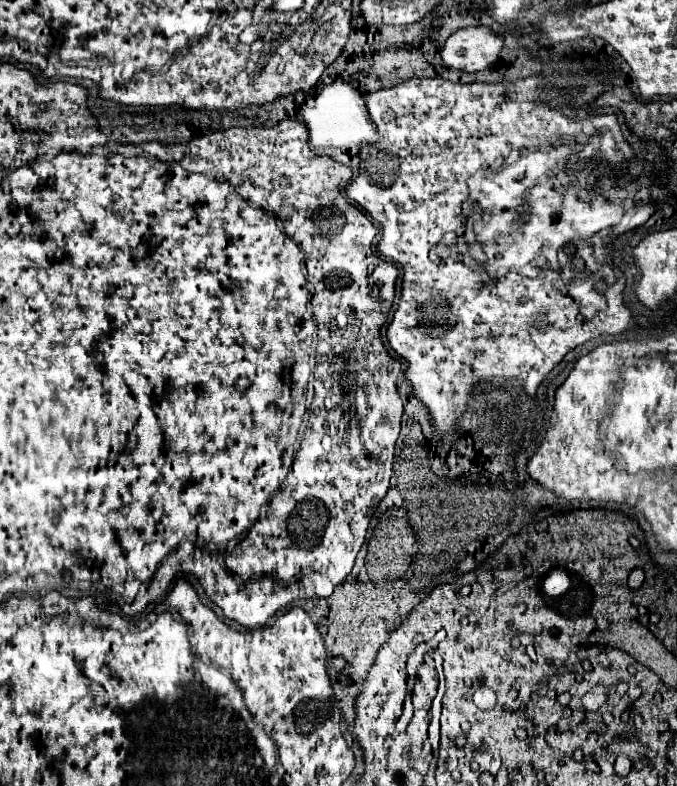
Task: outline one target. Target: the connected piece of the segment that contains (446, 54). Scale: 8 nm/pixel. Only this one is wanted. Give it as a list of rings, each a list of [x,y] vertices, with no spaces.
[[[468,26],[456,30],[444,44],[442,60],[446,66],[478,72],[488,68],[500,54],[504,36],[496,34],[488,26]]]

